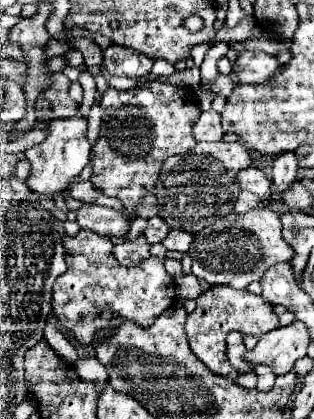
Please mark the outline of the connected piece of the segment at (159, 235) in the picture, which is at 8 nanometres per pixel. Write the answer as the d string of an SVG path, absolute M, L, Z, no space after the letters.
M152 217L152 219L148 219L148 229L144 231L144 237L148 239L148 243L162 243L164 237L168 235L168 231L170 229L162 217Z

